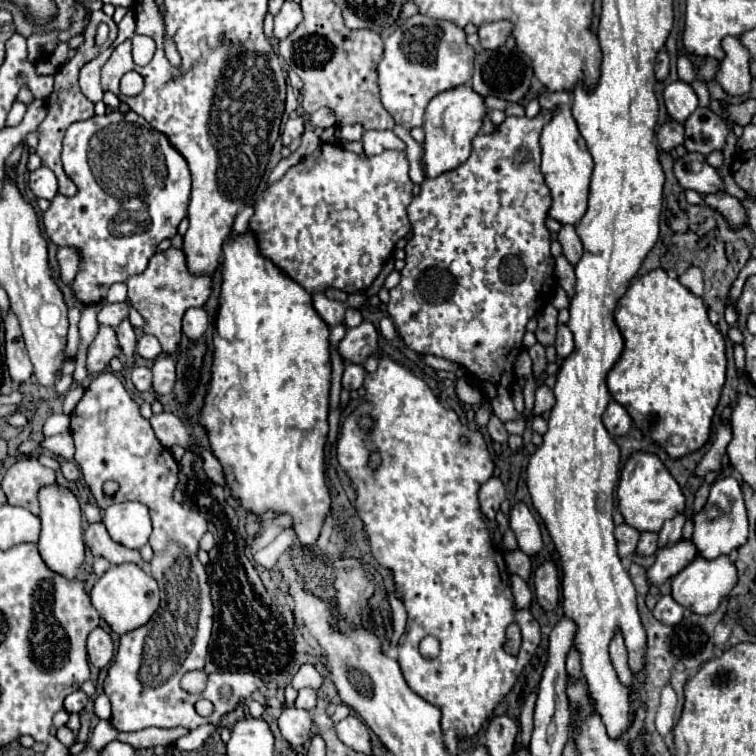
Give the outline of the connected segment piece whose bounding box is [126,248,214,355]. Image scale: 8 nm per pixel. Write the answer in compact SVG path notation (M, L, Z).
M168 248L166 252L156 252L148 262L148 268L142 274L130 276L128 282L128 300L142 314L144 326L142 332L155 336L161 344L162 351L171 355L178 350L182 338L182 316L188 308L200 308L212 294L212 276L196 276L186 266L186 256L182 250Z

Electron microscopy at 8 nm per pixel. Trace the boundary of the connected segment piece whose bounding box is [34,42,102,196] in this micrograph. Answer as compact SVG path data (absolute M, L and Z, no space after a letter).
M82 42L76 50L76 56L64 64L56 76L54 76L54 92L50 94L48 98L48 116L44 118L44 122L34 130L36 136L38 136L38 146L36 146L36 154L42 158L42 166L50 168L56 178L58 178L58 192L64 194L64 196L74 196L78 190L76 186L72 184L72 180L68 180L66 172L62 170L62 162L60 162L60 150L62 150L62 138L64 138L64 132L66 128L72 124L72 122L78 122L78 120L88 120L94 116L94 104L80 92L80 86L78 86L78 72L80 68L94 60L98 54L102 52L102 48L96 48L94 44L88 44L88 42Z

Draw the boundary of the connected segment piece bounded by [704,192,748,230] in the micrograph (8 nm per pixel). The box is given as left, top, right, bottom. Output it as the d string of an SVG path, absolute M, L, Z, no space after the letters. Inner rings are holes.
M716 192L716 194L708 194L704 198L706 206L710 206L712 210L720 212L728 224L732 224L732 228L740 230L742 226L748 224L748 216L746 216L746 208L742 206L742 202L726 192Z

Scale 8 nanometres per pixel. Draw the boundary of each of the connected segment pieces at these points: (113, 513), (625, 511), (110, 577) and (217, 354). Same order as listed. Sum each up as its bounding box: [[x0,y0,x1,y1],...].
[[104,502,152,550],[616,452,684,532],[90,564,160,636],[200,232,330,556]]

